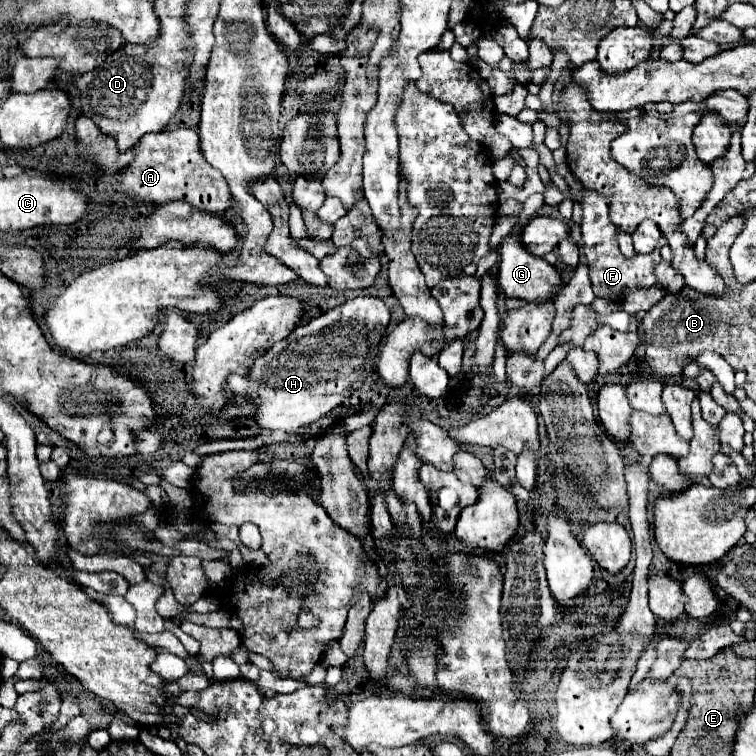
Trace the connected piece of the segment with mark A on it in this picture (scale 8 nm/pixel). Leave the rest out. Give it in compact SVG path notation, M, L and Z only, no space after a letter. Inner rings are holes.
M192 129L162 131L142 137L134 145L134 161L120 171L116 191L128 193L136 201L148 203L182 199L206 213L224 211L232 203L226 181L214 167L206 165L206 161L198 157L198 135Z

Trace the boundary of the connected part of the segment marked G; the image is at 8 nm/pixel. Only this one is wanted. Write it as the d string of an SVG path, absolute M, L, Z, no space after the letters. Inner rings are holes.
M508 235L500 243L500 271L498 271L500 289L508 297L520 297L530 301L546 301L556 293L556 285L560 285L560 273L546 263L542 257L534 257L522 243L520 235Z

